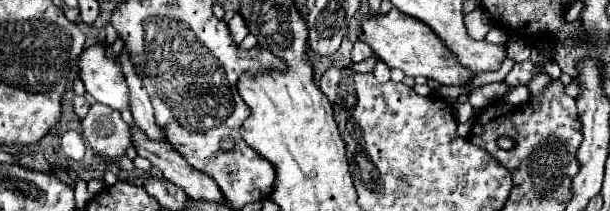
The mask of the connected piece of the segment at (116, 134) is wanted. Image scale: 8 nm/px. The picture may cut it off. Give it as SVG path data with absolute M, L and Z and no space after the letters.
M92 104L88 114L80 120L82 124L82 136L92 148L94 156L98 156L108 172L104 176L104 184L112 186L118 182L118 166L110 162L112 158L124 156L124 150L130 146L130 130L128 124L120 118L120 112L102 106L102 104Z

